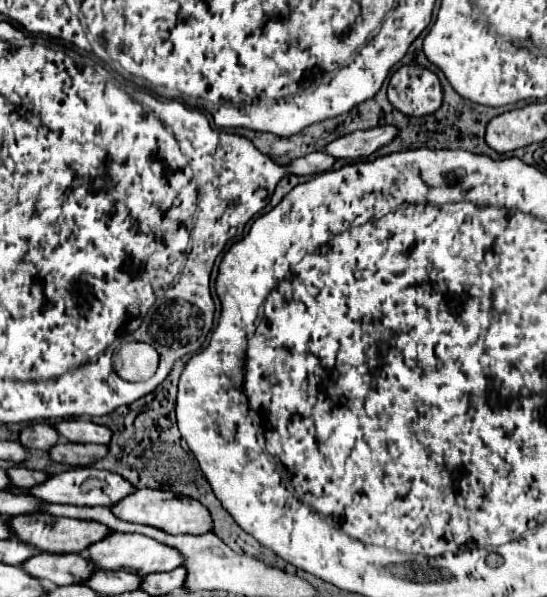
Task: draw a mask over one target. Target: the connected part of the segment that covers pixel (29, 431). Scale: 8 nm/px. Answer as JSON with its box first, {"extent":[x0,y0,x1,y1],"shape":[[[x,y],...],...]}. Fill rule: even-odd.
{"extent":[21,423,59,449],"shape":[[[35,423],[31,427],[25,427],[21,431],[21,443],[27,449],[51,449],[59,443],[59,433],[55,427],[45,425],[45,423]]]}

